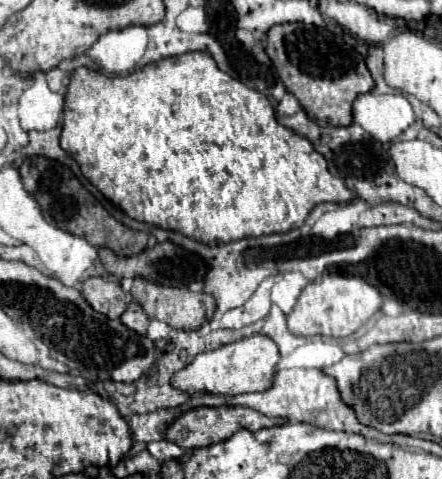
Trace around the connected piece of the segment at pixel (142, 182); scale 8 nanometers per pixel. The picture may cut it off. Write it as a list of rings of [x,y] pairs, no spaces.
[[[186,52],[182,56],[174,58],[162,58],[154,64],[146,64],[144,68],[134,70],[126,76],[104,76],[100,72],[92,72],[88,68],[74,70],[70,78],[70,86],[66,92],[66,104],[64,104],[64,126],[62,126],[62,148],[80,164],[80,170],[84,178],[92,182],[108,200],[112,200],[116,206],[120,206],[130,218],[138,222],[152,224],[162,230],[174,230],[182,232],[184,236],[202,242],[206,246],[216,246],[220,242],[232,242],[240,238],[254,238],[264,234],[284,234],[294,228],[300,228],[310,214],[310,210],[320,202],[352,202],[356,196],[346,188],[346,184],[332,176],[326,168],[326,160],[322,154],[318,154],[312,144],[298,136],[296,132],[288,130],[286,126],[280,126],[276,120],[276,114],[268,102],[268,98],[246,84],[230,78],[224,74],[216,64],[212,56],[206,56],[204,52]]]

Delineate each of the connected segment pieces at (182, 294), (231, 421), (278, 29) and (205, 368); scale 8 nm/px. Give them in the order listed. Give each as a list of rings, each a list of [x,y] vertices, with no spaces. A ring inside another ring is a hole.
[[[134,278],[130,294],[144,308],[144,312],[150,318],[162,320],[168,326],[182,328],[182,330],[196,330],[196,328],[200,328],[206,320],[212,318],[212,314],[216,310],[216,300],[210,294],[206,294],[206,292],[190,292],[188,288],[172,288],[172,286],[150,284],[148,280],[142,280],[142,278]]]
[[[222,406],[222,408],[194,408],[184,412],[180,418],[176,418],[166,432],[166,440],[182,446],[186,450],[192,448],[202,448],[202,446],[210,446],[216,442],[222,442],[226,438],[230,438],[240,426],[246,430],[260,430],[260,428],[272,428],[272,426],[280,426],[286,424],[286,420],[278,420],[278,418],[268,418],[262,416],[260,412],[254,412],[252,408],[242,408],[242,406]]]
[[[278,24],[272,26],[266,34],[266,54],[272,60],[282,84],[290,94],[294,94],[304,108],[304,112],[313,120],[324,120],[332,126],[348,126],[352,122],[352,102],[358,94],[370,92],[374,80],[364,64],[364,58],[350,46],[344,44],[340,36],[334,36],[328,30],[310,26],[310,24]]]
[[[252,334],[250,338],[242,338],[234,344],[226,344],[218,350],[202,352],[198,354],[192,364],[186,368],[178,370],[170,384],[172,388],[178,388],[186,394],[226,394],[226,396],[236,396],[244,392],[260,392],[266,390],[272,384],[274,376],[274,366],[278,362],[278,346],[262,334]]]

